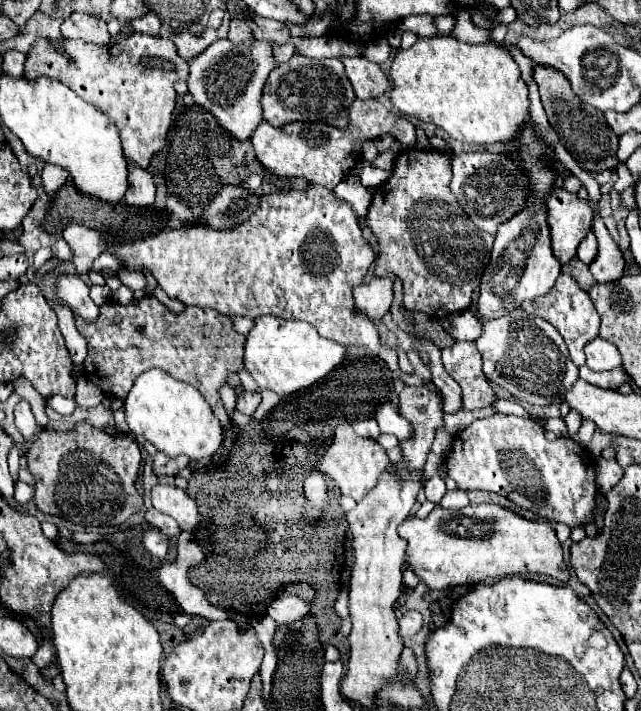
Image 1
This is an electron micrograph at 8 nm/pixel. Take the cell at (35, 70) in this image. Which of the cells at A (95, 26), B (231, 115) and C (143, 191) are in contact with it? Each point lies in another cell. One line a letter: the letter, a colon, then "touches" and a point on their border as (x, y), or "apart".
A: touches (83, 40)
B: touches (189, 71)
C: touches (136, 164)

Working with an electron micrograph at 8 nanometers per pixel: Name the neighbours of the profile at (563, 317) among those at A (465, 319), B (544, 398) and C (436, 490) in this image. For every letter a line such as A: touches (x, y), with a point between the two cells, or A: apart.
A: apart
B: touches (557, 332)
C: apart

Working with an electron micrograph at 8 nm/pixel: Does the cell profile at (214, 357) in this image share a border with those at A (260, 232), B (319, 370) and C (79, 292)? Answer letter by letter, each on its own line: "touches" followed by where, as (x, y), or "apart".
A: touches (210, 308)
B: touches (243, 353)
C: touches (88, 320)

